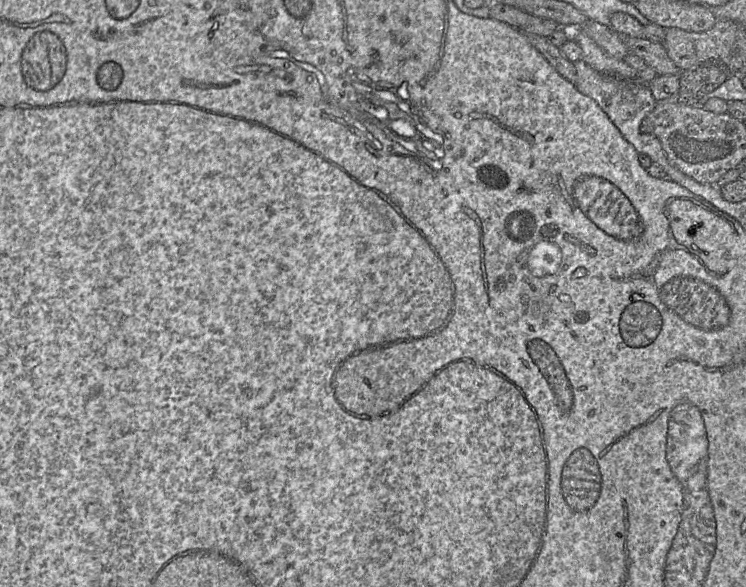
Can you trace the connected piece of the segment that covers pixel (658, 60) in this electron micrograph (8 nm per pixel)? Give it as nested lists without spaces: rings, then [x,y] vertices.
[[[620,35],[623,43],[632,53],[641,58],[657,75],[679,75],[680,71],[669,58],[662,43],[655,43],[647,38],[634,38]]]

